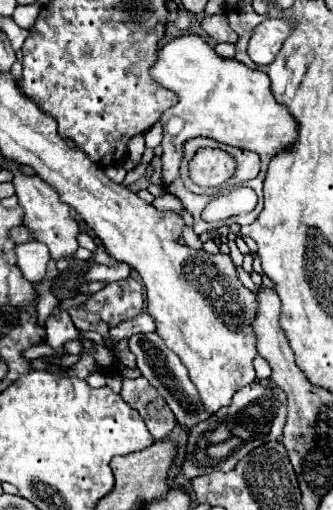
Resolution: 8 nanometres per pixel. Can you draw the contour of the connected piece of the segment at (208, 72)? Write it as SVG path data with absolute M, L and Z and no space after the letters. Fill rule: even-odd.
M184 33L178 39L172 39L170 43L166 43L158 51L156 73L152 69L152 77L160 85L172 89L178 95L178 103L174 107L170 107L160 119L160 123L164 127L166 127L168 119L174 115L184 119L184 129L178 135L170 135L164 131L164 139L162 139L164 177L162 179L164 179L164 189L168 193L176 195L184 203L184 207L190 211L190 215L194 217L194 233L202 235L210 229L230 225L232 221L240 223L240 225L252 223L258 217L258 213L262 211L262 183L264 183L264 175L266 175L270 159L274 155L278 155L280 151L290 149L298 137L298 127L296 127L298 121L284 109L284 105L276 103L276 99L270 91L268 75L264 75L262 71L244 67L244 63L240 63L236 59L222 59L214 53L214 49L200 35ZM162 65L168 65L168 67L162 67ZM194 137L210 137L218 143L256 151L262 159L262 169L260 169L258 177L252 181L252 189L258 193L258 205L252 213L240 215L240 217L234 217L234 219L228 219L222 223L202 221L200 215L212 197L210 195L196 195L196 193L188 191L180 179L180 161L184 157L182 145Z

